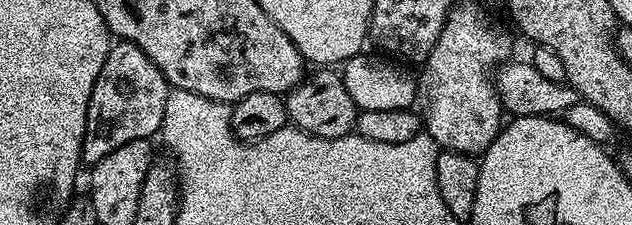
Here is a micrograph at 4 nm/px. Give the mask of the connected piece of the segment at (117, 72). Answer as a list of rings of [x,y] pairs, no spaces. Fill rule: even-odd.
[[[128,41],[112,44],[87,104],[82,162],[93,167],[125,143],[148,140],[153,134],[156,136],[162,130],[170,90],[171,86],[160,69],[143,49]]]

